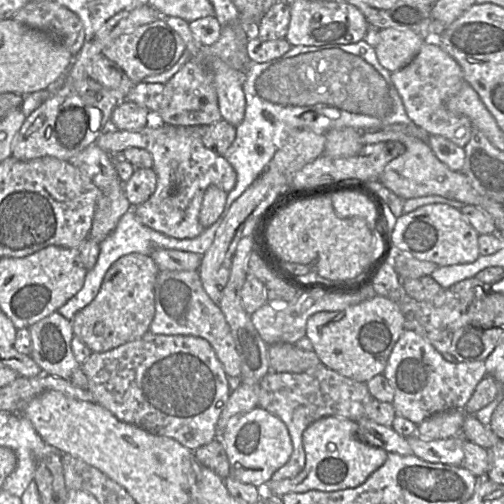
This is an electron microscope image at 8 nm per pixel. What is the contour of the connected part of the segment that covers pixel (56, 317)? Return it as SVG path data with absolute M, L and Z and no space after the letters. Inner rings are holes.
M55 311L28 327L31 336L32 351L30 356L45 374L69 380L72 373L80 367L71 348L74 337L71 320Z

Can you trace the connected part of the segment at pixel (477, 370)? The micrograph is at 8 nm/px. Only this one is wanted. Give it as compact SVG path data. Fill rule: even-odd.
M405 329L392 349L383 375L394 389L392 405L397 415L419 425L437 413L464 409L487 372L484 361L447 361L425 338Z

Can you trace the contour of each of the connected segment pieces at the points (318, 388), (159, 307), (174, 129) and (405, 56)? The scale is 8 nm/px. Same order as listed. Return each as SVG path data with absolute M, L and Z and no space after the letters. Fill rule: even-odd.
M324 364L305 373L269 371L260 382L259 407L276 415L286 424L293 452L289 461L272 475L268 483L293 478L303 470L306 462L303 433L310 424L328 416L358 421L366 417L367 404L372 399L375 398L370 394L367 383L345 377Z
M198 270L159 271L155 282L155 314L149 332L163 335L189 335L207 340L229 377L241 377L241 359L230 327L217 303L205 292Z
M150 123L138 130L104 131L94 142L111 156L120 155L129 147L145 149L151 154L152 169L157 175L156 188L145 202L134 207L134 213L145 226L178 239L192 239L205 230L199 221L199 212L204 193L210 185L230 192L237 181L231 164L204 146L200 129L201 126Z
M371 29L365 39L374 47L379 63L395 72L408 65L420 51L424 40L412 30Z

